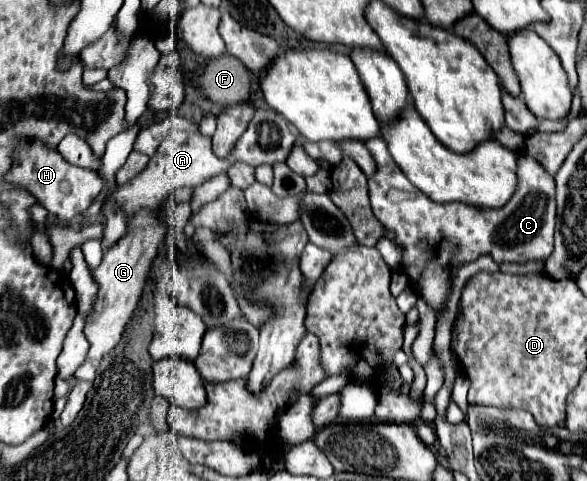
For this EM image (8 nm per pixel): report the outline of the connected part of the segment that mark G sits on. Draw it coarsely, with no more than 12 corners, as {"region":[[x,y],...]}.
{"region":[[158,210],[92,272],[98,298],[84,326],[90,362],[120,342],[166,234]]}

